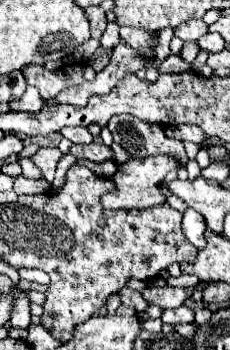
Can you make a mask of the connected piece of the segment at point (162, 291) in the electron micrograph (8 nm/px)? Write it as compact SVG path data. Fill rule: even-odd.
M150 287L150 289L142 291L142 295L152 305L172 309L172 307L180 307L190 297L192 291L194 289L182 289L182 287Z

